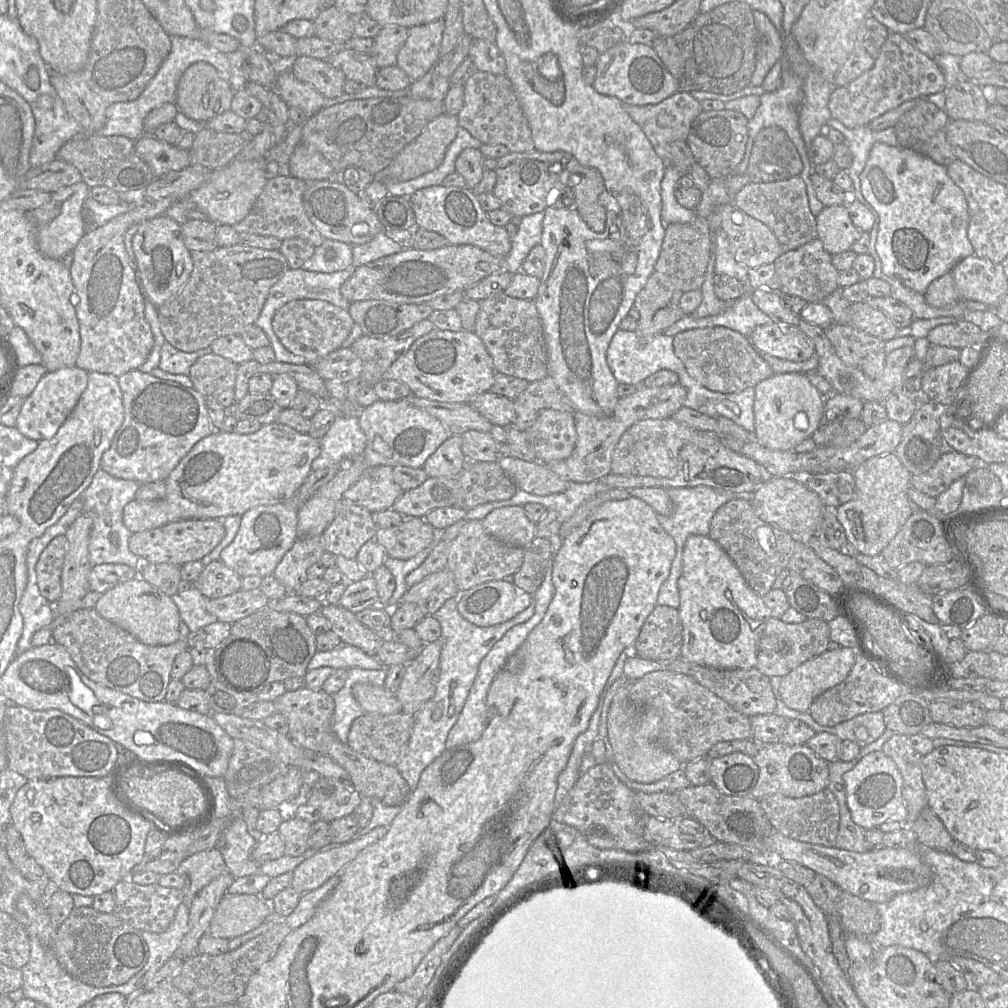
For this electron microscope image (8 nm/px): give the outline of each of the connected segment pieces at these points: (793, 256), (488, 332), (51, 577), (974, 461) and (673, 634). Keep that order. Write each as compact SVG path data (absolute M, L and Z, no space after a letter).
M819 238L790 251L785 251L774 262L778 278L779 291L782 295L792 295L806 300L808 303L823 302L830 294L840 288L839 271L832 263Z
M498 292L479 303L474 333L483 341L495 371L525 379L529 383L547 376L547 345L534 299L518 299Z
M66 535L56 536L42 551L36 564L40 593L51 604L55 604L62 593L61 574L66 551Z
M953 450L942 454L927 472L911 476L910 485L917 491L936 498L955 480L965 477L979 465L982 464L977 457Z
M657 605L646 619L634 644L634 651L644 659L670 662L681 657L683 626L679 610Z

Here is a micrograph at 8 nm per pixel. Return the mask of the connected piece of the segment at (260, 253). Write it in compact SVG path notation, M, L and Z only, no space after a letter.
M233 245L228 247L217 247L212 251L191 251L191 257L193 261L193 271L182 289L173 297L171 297L163 305L157 307L158 319L160 321L160 327L165 340L169 342L173 347L184 352L194 352L211 346L213 341L217 338L228 335L240 335L242 331L248 325L254 324L259 317L264 304L267 300L271 287L276 284L283 275L290 269L289 264L285 256L280 250L266 250L256 247L250 247L245 245Z

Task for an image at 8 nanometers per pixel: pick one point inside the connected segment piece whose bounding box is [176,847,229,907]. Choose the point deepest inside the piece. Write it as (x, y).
(199, 869)

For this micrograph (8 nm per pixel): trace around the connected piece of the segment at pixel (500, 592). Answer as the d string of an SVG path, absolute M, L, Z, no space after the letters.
M493 580L476 585L456 595L457 608L469 622L488 627L506 622L533 601L533 595L507 580Z

